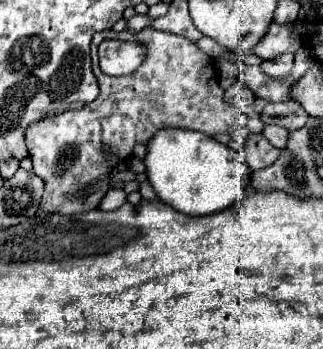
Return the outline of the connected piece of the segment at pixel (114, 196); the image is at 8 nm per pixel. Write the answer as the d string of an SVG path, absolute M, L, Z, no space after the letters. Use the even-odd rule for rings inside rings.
M113 188L109 194L107 194L107 198L103 198L103 202L101 202L101 210L117 210L117 208L121 208L123 204L127 202L127 194L121 190L121 188Z

